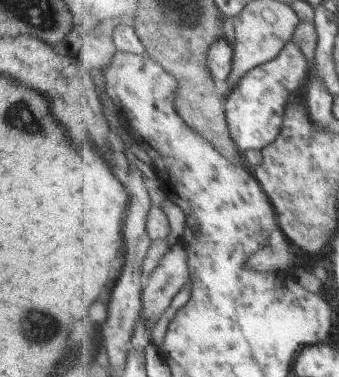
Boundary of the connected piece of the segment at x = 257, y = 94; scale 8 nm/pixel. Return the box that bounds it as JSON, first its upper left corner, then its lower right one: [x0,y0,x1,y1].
[226,41,310,154]

